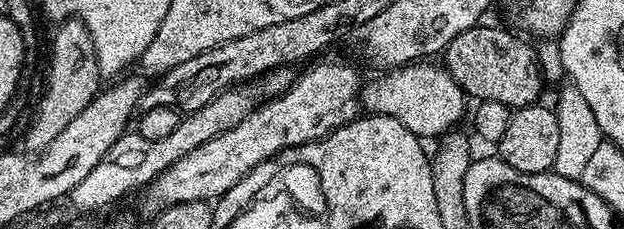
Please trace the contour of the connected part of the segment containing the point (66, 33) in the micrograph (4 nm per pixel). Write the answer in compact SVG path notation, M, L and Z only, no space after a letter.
M76 17L68 18L57 27L54 43L50 46L50 71L46 74L46 91L38 102L38 111L26 130L25 149L30 152L41 152L88 108L88 104L100 93L100 75L96 48L92 44L92 36L81 20Z

